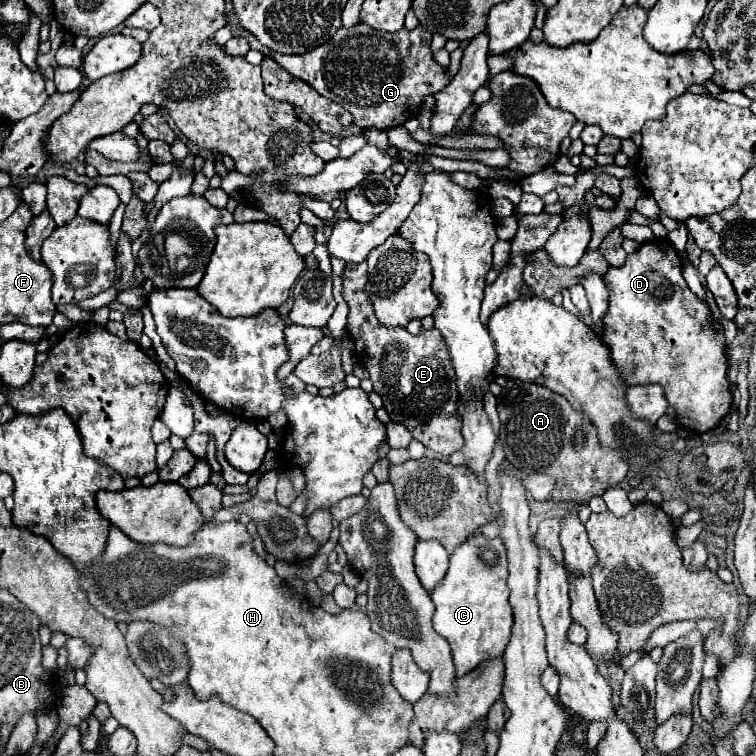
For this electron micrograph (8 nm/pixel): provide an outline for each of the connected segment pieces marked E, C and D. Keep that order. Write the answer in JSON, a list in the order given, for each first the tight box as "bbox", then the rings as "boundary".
[{"bbox":[341,262,465,456],"boundary":[[[367,262],[347,264],[341,278],[343,298],[349,304],[347,332],[355,340],[357,364],[363,364],[363,368],[369,372],[373,390],[381,394],[383,406],[387,408],[391,420],[405,424],[415,440],[437,454],[449,456],[455,450],[461,450],[465,440],[461,436],[461,418],[455,406],[455,370],[443,336],[435,328],[421,330],[417,336],[413,336],[405,328],[379,324],[373,314],[373,302],[363,290],[367,284]]]},{"bbox":[431,534,513,676],"boundary":[[[481,534],[469,536],[465,544],[461,544],[451,556],[447,576],[431,594],[431,600],[437,608],[433,616],[433,628],[437,634],[449,640],[457,676],[465,676],[483,660],[501,656],[507,648],[513,626],[507,574],[507,548],[503,540],[489,540]]]},{"bbox":[601,238,733,432],"boundary":[[[653,238],[641,244],[633,254],[625,258],[625,264],[607,270],[605,286],[609,290],[609,308],[603,316],[601,338],[613,354],[613,362],[619,368],[623,380],[629,386],[635,384],[661,384],[669,406],[677,412],[679,426],[691,432],[709,432],[721,418],[729,414],[733,396],[727,380],[727,356],[725,338],[711,326],[711,312],[689,288],[683,278],[683,262],[677,250],[665,238]]]}]

